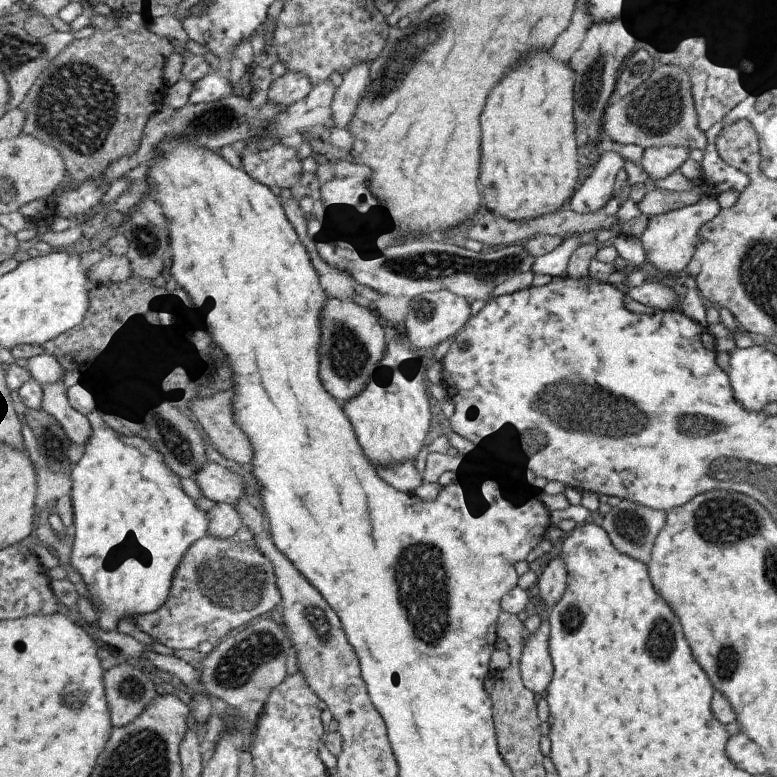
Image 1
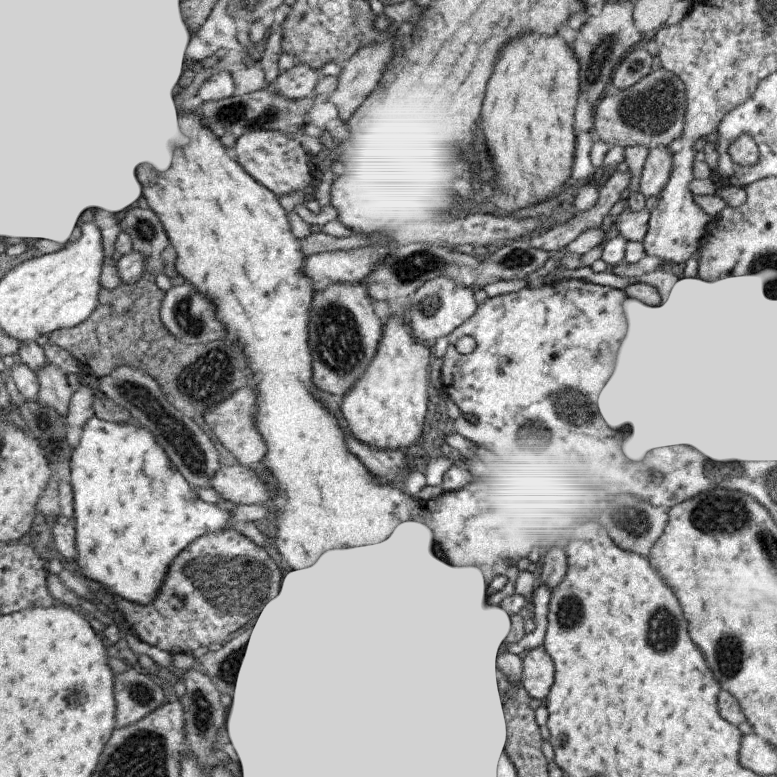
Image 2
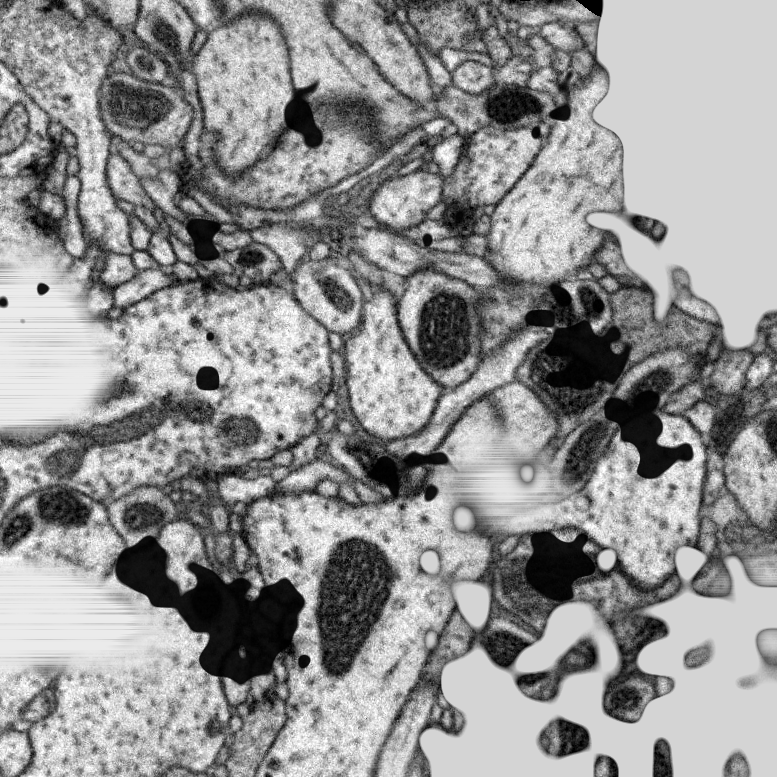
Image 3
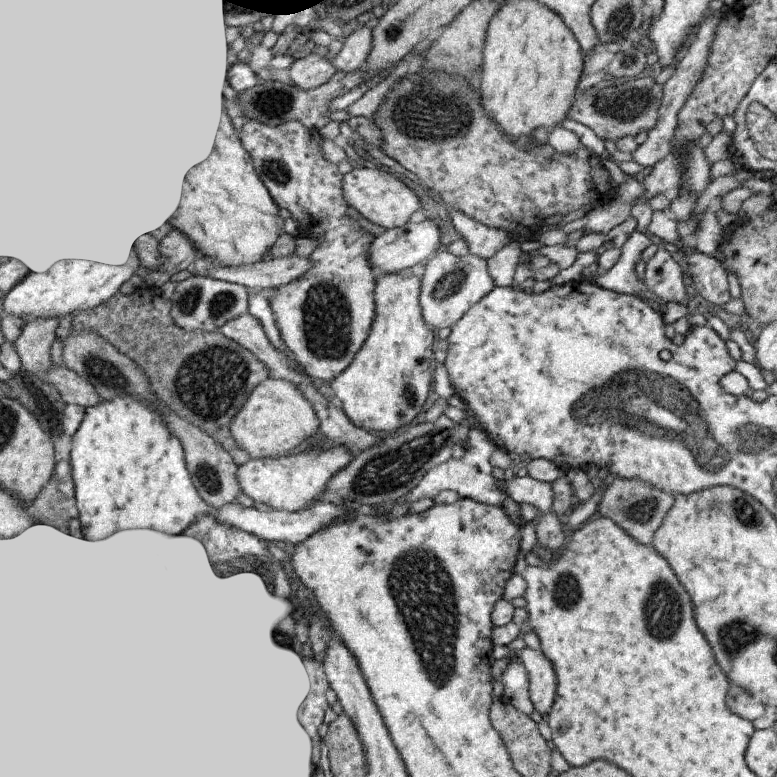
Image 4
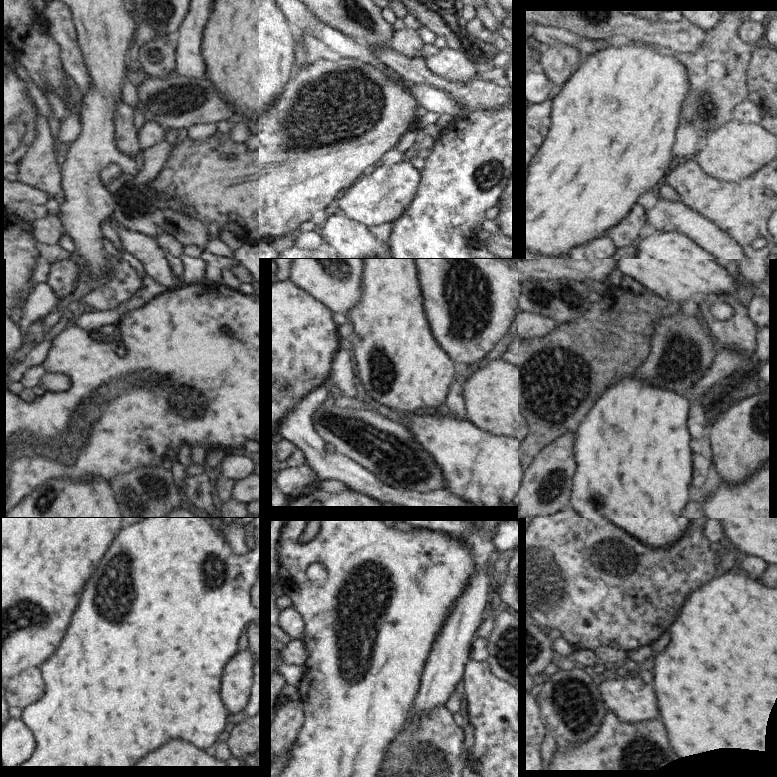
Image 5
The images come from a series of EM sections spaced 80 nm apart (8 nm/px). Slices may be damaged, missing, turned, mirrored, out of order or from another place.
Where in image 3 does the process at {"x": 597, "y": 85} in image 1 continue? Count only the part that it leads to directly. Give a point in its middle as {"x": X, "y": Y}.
{"x": 164, "y": 24}

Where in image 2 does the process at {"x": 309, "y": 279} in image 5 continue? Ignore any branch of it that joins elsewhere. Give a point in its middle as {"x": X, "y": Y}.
{"x": 437, "y": 309}

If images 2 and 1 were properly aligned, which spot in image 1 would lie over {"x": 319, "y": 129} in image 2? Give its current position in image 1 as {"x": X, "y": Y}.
{"x": 319, "y": 129}

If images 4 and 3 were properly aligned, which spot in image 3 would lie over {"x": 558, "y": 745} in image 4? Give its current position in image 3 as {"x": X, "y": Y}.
{"x": 218, "y": 745}

